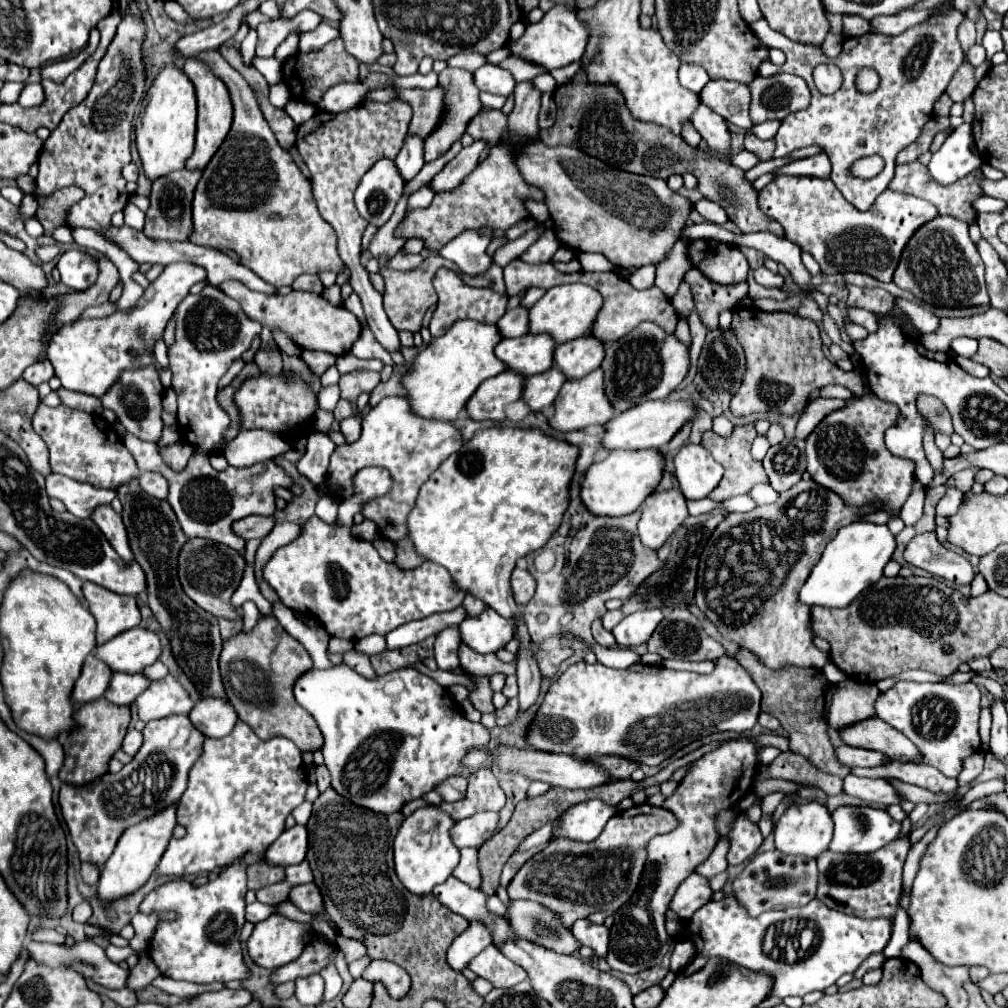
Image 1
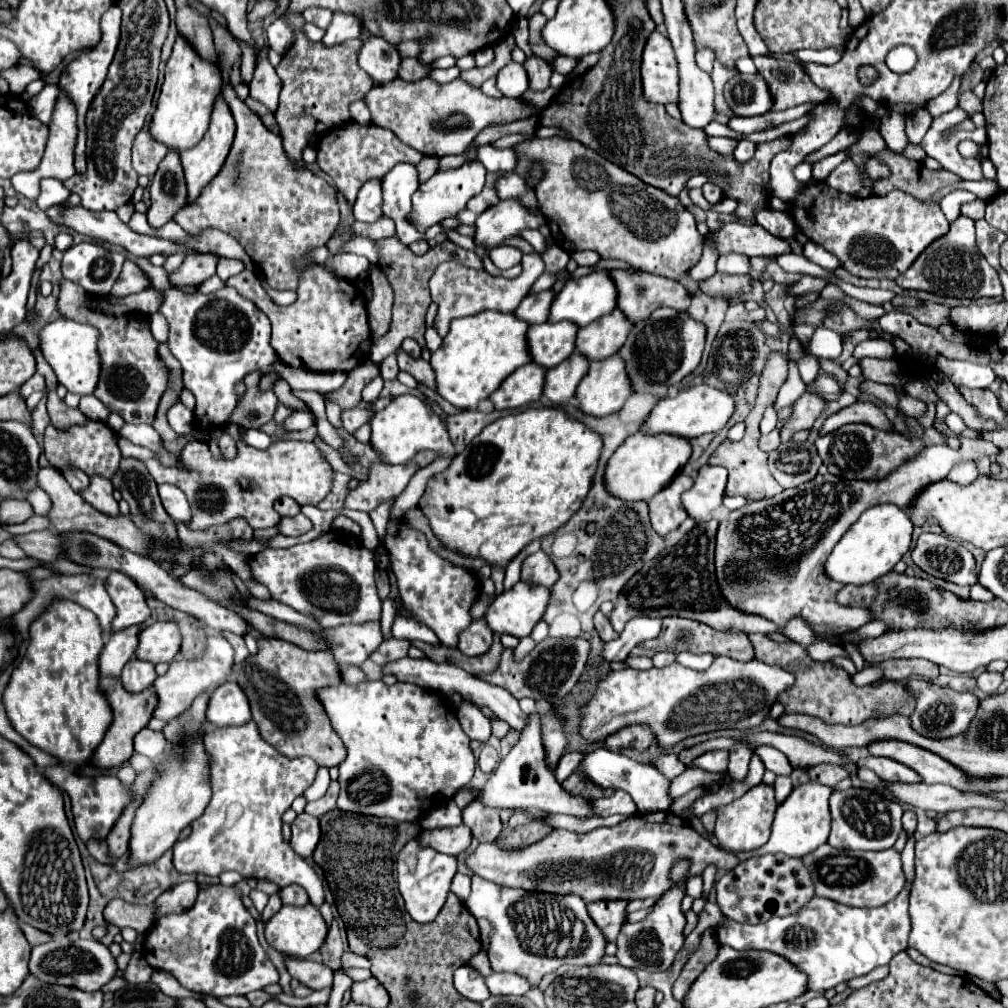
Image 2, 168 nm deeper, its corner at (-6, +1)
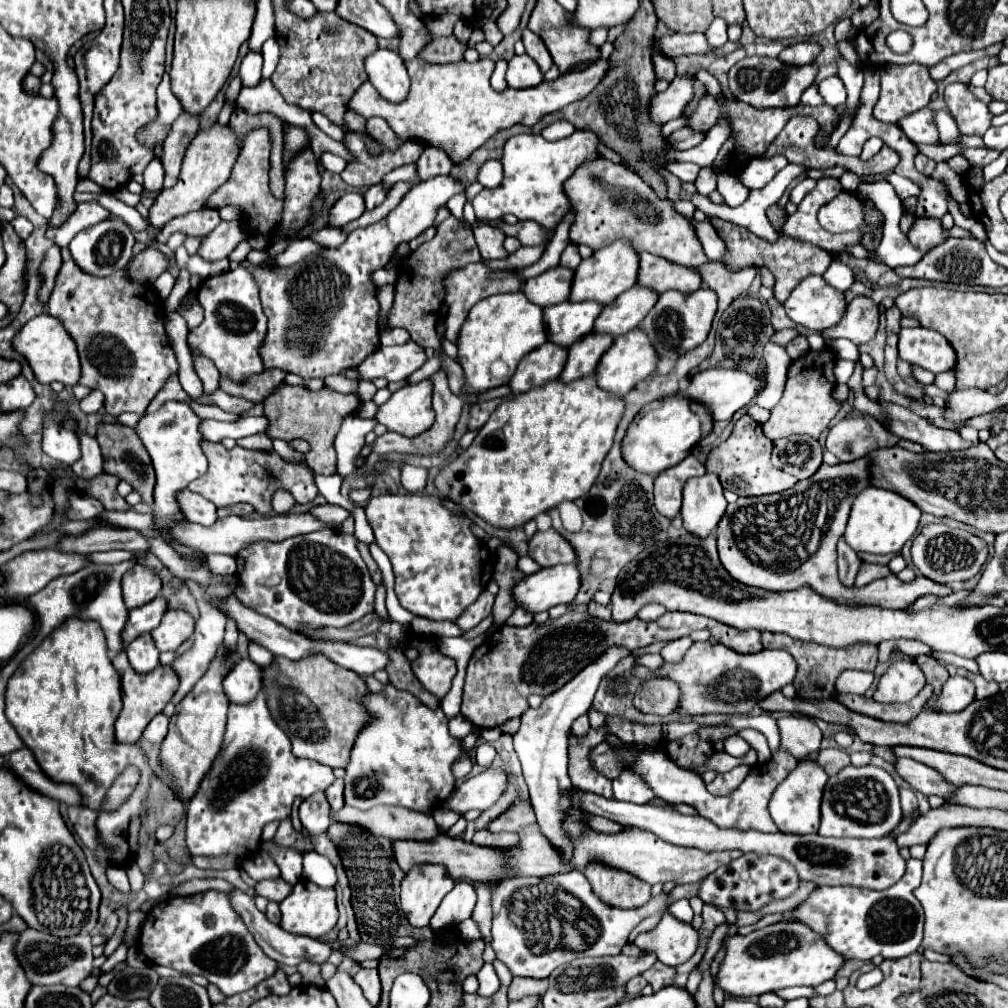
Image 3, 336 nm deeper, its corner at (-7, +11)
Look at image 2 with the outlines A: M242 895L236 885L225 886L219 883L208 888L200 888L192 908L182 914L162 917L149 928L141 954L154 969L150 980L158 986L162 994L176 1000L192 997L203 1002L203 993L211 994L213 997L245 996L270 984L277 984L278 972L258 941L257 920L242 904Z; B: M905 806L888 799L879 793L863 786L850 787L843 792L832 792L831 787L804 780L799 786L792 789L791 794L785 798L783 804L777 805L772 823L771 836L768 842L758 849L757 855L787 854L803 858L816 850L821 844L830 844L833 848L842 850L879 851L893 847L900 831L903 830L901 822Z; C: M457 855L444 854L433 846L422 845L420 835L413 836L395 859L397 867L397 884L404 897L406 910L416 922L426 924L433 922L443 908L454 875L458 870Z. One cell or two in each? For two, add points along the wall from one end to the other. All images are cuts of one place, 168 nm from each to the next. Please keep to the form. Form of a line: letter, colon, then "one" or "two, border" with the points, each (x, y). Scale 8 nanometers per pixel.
A: two, border (153, 968), (169, 972), (184, 987), (202, 993)
B: two, border (833, 792), (828, 798), (831, 827), (827, 842)
C: one

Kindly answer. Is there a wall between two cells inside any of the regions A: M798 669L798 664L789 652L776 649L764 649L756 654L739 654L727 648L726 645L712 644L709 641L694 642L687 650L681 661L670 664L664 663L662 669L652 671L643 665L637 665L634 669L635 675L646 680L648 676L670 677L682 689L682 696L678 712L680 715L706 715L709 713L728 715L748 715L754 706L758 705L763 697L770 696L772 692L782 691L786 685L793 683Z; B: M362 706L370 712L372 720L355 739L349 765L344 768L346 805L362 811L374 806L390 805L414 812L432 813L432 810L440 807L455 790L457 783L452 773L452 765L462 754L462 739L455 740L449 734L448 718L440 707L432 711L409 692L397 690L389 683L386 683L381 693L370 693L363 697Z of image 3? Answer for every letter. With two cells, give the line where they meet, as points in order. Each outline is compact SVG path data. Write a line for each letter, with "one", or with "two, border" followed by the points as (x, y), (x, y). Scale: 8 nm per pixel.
A: one
B: one

